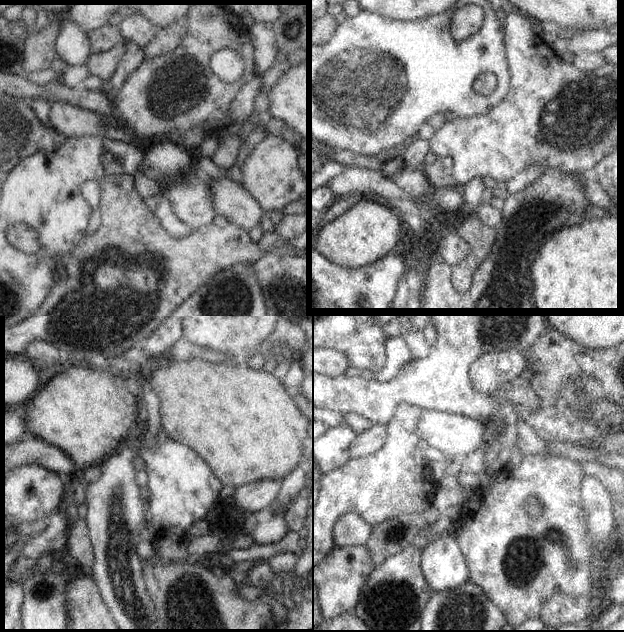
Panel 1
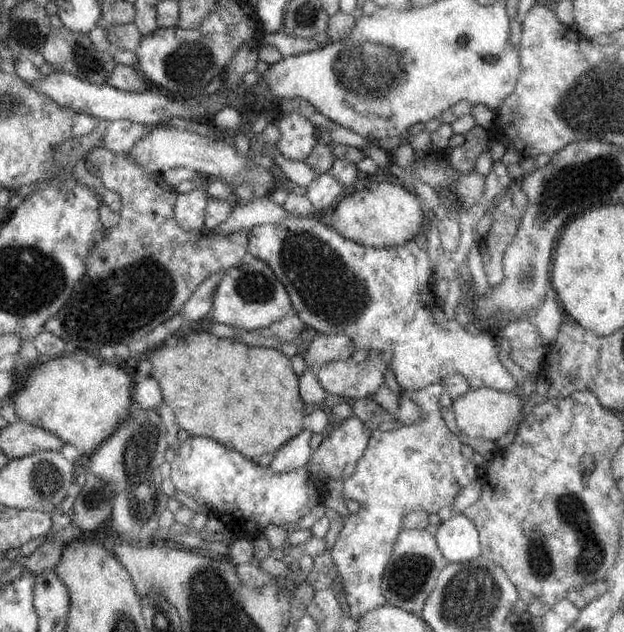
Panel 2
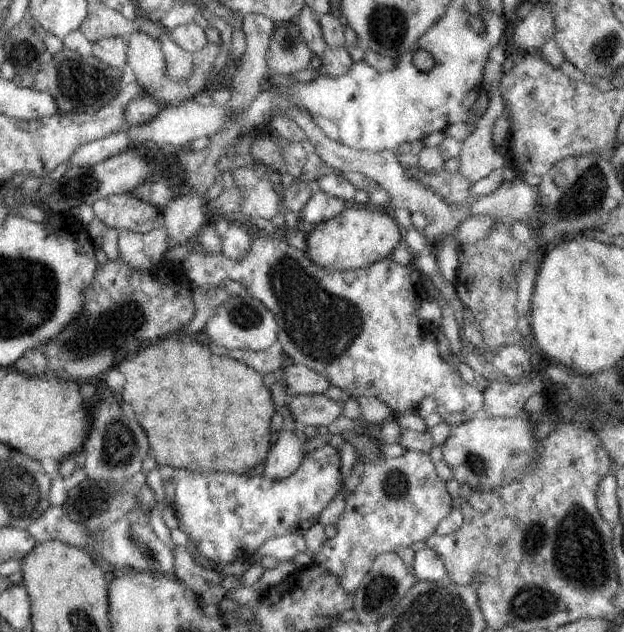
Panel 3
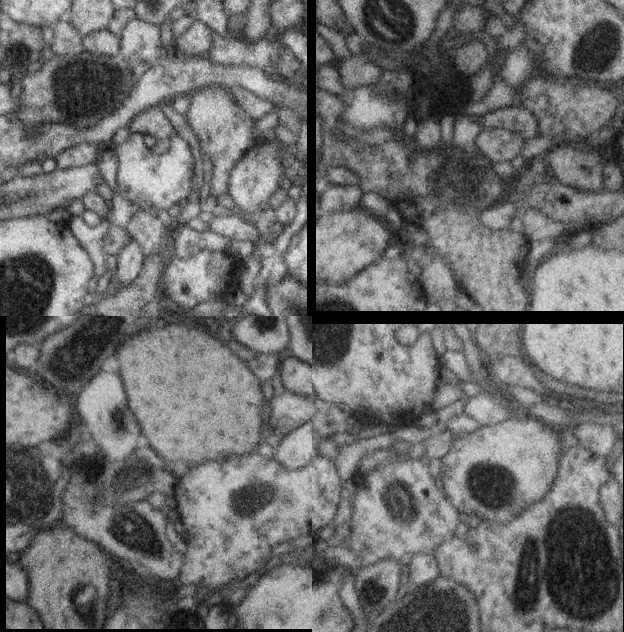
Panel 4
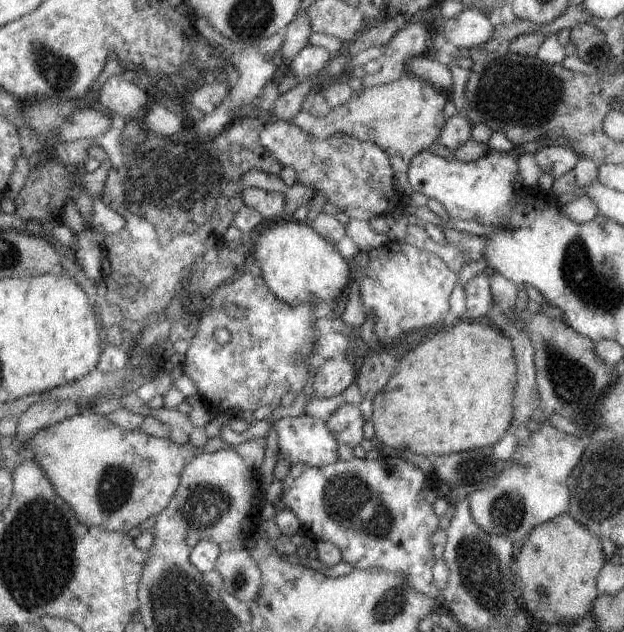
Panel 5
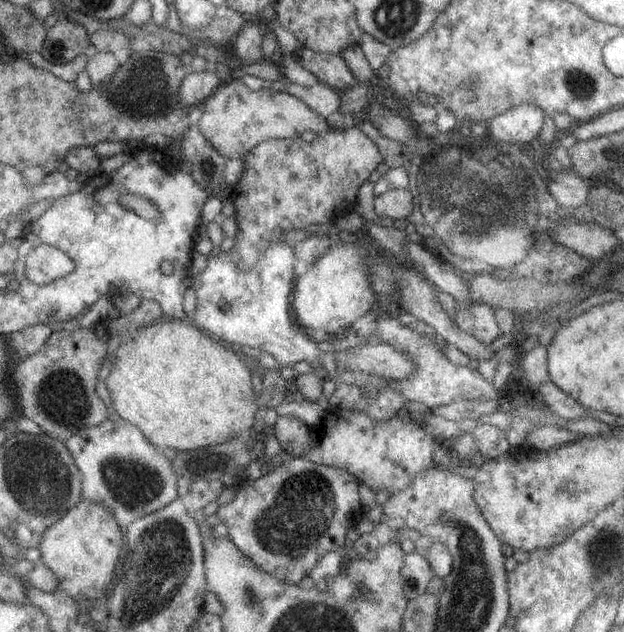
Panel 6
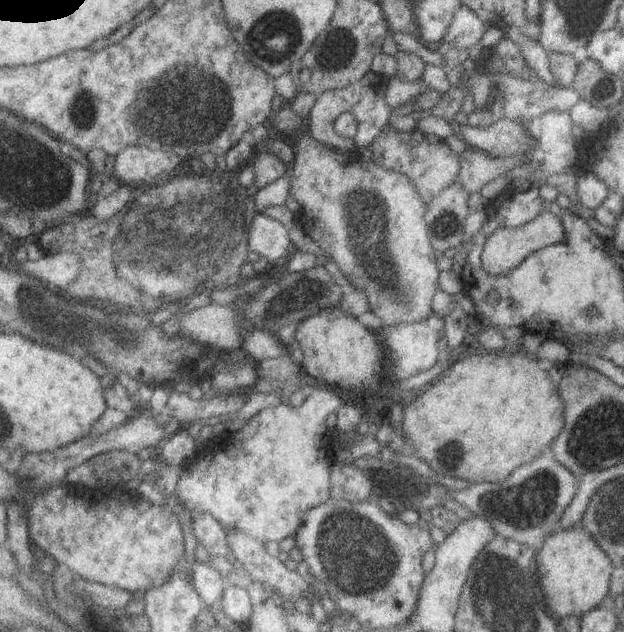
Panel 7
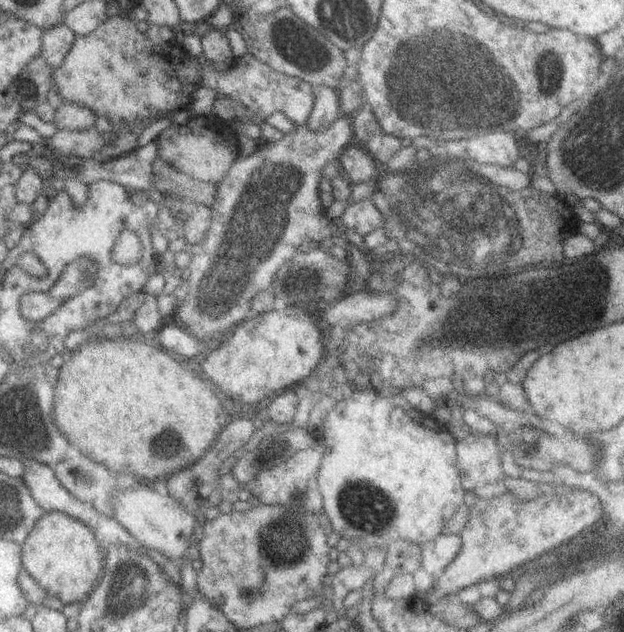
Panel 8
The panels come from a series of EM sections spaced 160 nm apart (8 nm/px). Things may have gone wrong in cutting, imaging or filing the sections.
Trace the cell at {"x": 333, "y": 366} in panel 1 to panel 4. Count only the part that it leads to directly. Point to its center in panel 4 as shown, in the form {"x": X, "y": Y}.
{"x": 298, "y": 378}

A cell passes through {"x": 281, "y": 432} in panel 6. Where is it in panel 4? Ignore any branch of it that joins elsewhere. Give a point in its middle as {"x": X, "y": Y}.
{"x": 286, "y": 411}

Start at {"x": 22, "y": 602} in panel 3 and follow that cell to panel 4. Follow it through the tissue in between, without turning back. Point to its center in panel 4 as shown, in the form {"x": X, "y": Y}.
{"x": 10, "y": 578}

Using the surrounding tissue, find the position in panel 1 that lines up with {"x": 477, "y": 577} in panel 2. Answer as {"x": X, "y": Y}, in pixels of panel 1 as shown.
{"x": 456, "y": 601}

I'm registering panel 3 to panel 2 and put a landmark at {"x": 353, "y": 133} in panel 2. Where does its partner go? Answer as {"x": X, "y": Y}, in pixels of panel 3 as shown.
{"x": 340, "y": 157}

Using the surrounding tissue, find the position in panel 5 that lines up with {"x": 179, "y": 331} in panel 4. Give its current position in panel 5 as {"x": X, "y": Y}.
{"x": 449, "y": 335}

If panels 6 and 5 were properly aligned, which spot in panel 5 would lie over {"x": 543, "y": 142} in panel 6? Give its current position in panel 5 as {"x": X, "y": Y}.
{"x": 107, "y": 133}

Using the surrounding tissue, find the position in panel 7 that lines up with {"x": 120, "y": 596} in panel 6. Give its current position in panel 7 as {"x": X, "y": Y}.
{"x": 536, "y": 631}

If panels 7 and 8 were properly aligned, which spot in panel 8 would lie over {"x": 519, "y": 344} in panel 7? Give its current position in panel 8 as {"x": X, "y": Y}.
{"x": 107, "y": 336}

